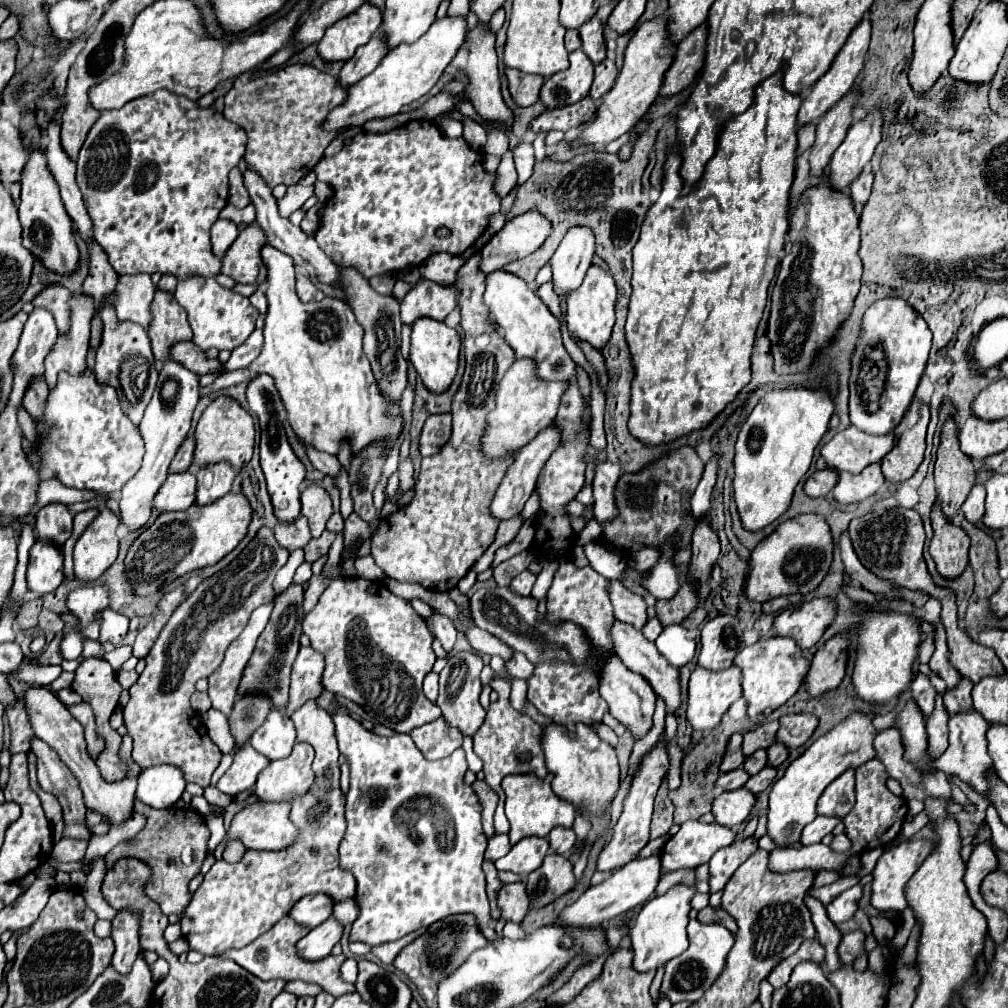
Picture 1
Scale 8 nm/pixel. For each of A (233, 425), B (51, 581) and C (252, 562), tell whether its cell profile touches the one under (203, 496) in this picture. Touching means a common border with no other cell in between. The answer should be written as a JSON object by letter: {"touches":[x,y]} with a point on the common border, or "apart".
{"A":{"touches":[218,462]},"B":"apart","C":"apart"}

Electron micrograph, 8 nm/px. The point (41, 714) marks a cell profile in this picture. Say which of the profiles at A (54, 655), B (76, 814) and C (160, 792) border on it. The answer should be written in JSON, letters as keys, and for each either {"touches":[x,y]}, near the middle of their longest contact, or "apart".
{"A":"apart","B":{"touches":[66,767]},"C":{"touches":[136,788]}}

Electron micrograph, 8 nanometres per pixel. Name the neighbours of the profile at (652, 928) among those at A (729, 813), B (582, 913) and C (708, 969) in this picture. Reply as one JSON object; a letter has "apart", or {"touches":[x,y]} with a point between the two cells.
{"A":"apart","B":{"touches":[646,901]},"C":{"touches":[685,949]}}

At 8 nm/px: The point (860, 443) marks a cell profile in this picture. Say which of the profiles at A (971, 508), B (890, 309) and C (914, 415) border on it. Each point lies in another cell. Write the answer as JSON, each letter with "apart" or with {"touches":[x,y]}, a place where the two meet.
{"A":"apart","B":{"touches":[870,433]},"C":{"touches":[891,449]}}

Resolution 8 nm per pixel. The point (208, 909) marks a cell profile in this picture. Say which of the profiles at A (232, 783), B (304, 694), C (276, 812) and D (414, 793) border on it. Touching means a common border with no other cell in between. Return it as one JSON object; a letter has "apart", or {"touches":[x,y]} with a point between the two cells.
{"A":"apart","B":{"touches":[301,705]},"C":{"touches":[287,845]},"D":{"touches":[338,846]}}

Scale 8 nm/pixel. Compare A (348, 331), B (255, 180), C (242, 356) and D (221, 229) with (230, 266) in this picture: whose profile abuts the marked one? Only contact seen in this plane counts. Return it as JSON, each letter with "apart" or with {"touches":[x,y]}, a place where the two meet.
{"A":{"touches":[262,260]},"B":{"touches":[263,231]},"C":"apart","D":{"touches":[230,244]}}

